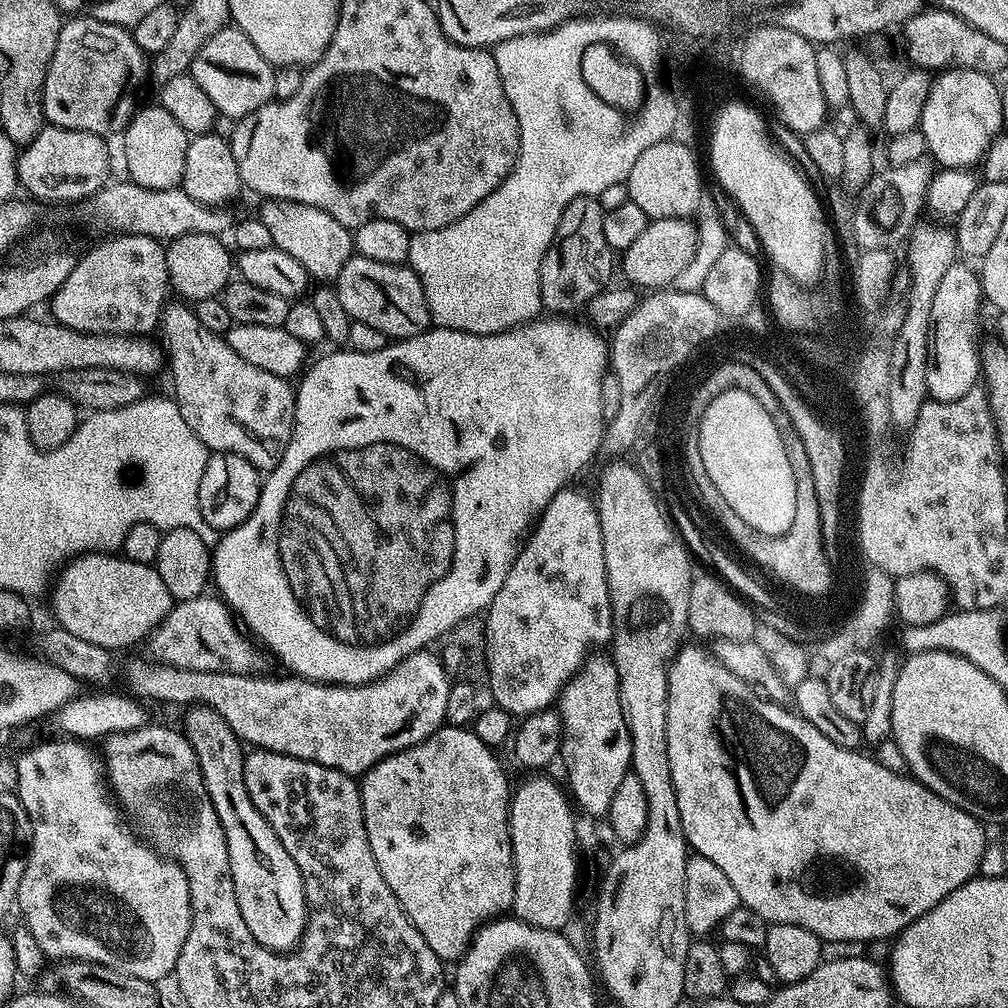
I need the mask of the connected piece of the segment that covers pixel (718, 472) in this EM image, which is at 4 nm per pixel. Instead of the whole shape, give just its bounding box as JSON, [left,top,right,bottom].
[698,386,792,532]

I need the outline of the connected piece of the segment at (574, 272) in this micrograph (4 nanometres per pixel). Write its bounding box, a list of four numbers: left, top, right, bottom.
[540,196,614,314]

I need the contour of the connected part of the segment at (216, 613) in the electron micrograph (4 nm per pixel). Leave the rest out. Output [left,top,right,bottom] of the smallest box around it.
[150,594,252,673]

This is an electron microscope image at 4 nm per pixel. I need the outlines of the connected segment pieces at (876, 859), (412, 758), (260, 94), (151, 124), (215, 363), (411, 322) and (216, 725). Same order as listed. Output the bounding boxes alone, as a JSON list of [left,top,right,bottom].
[[666,647,986,942],[359,726,516,962],[190,26,276,118],[123,106,190,190],[158,303,296,470],[334,254,433,341],[183,704,308,954]]

